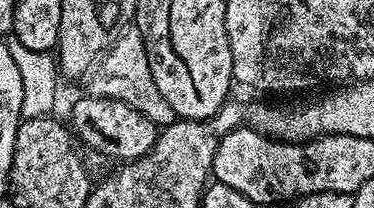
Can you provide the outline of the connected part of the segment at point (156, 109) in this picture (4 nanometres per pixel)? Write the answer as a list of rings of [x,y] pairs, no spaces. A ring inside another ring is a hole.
[[[135,26],[125,27],[122,34],[117,35],[115,41],[108,45],[103,55],[88,69],[83,77],[83,84],[83,91],[87,95],[126,102],[126,106],[134,106],[138,114],[146,114],[146,118],[150,118],[150,122],[158,126],[173,124],[178,119],[170,102],[166,102],[158,86],[154,86],[154,74],[150,74],[150,62],[146,54],[144,39],[140,29]]]

